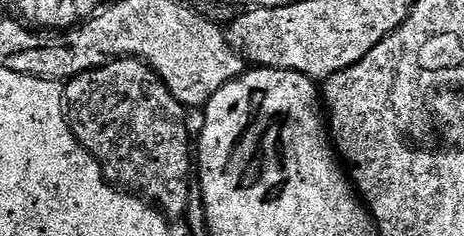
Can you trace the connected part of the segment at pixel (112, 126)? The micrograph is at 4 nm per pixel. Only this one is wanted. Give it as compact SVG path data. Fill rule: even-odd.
M136 57L110 59L103 67L80 73L64 86L65 107L73 137L95 158L110 185L134 194L161 210L170 219L181 219L189 209L191 137L185 122L186 106L171 95L152 65Z

